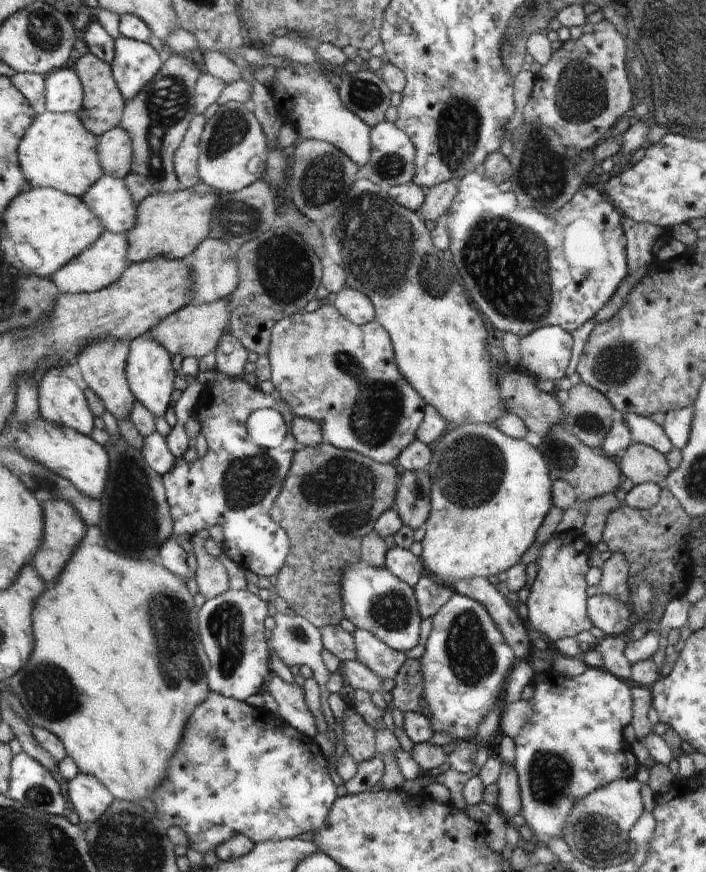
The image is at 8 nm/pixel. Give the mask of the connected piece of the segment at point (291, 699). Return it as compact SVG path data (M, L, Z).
M278 675L273 676L266 688L278 704L280 718L309 737L316 736L314 717L305 705L303 688L286 683Z

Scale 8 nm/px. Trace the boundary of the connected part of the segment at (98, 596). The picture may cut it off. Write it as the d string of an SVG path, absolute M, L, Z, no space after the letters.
M100 528L87 529L87 536L82 542L84 546L80 546L80 554L74 554L76 558L71 558L72 566L68 564L58 581L49 583L46 592L42 592L35 600L31 612L34 648L26 664L17 670L7 682L12 692L20 700L28 718L34 725L53 732L62 741L67 756L72 758L80 771L100 779L100 782L105 784L115 799L137 802L139 798L150 798L152 792L162 790L161 794L166 791L161 788L161 782L166 776L168 762L182 738L184 724L190 718L192 710L200 702L204 702L210 692L208 690L208 668L211 664L204 652L200 634L200 606L196 605L196 594L188 590L188 582L180 575L174 574L168 567L162 566L157 560L122 558L115 552L110 552L104 546L100 546L98 542L104 542Z

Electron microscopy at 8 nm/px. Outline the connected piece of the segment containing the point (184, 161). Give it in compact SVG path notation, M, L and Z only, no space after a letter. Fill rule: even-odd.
M194 115L189 122L186 136L174 156L175 173L183 188L194 188L200 180L199 177L199 142L202 140L207 119L204 115Z

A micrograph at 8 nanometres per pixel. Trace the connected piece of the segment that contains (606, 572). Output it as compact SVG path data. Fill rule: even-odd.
M614 553L601 569L602 578L599 584L602 592L621 603L628 600L628 568L629 564L623 553Z

